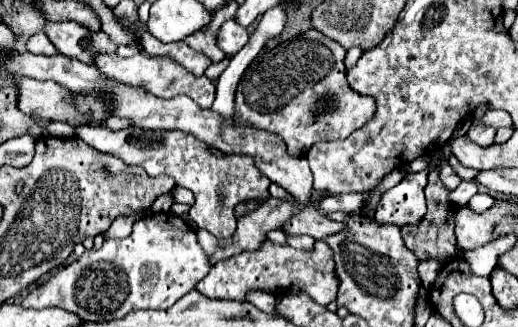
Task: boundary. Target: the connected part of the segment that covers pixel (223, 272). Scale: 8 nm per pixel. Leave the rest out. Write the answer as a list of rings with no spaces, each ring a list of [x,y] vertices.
[[[266,240],[256,252],[242,252],[240,256],[232,256],[232,260],[224,260],[210,268],[208,276],[196,284],[196,290],[208,298],[228,298],[228,300],[244,300],[250,290],[274,292],[274,288],[282,288],[282,292],[306,292],[318,304],[330,304],[338,294],[338,280],[332,264],[332,250],[324,244],[324,240],[316,240],[312,252],[294,250],[292,246],[278,246]]]

